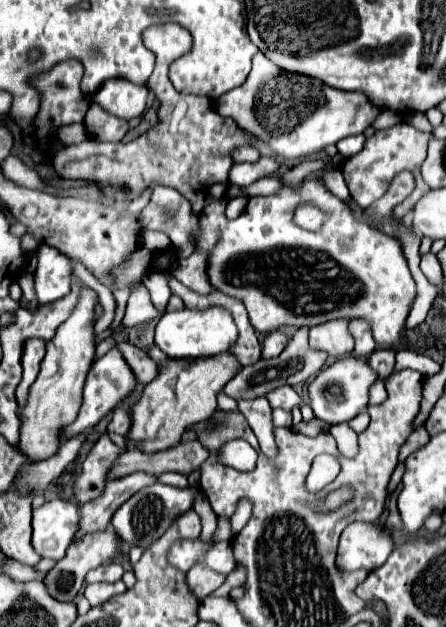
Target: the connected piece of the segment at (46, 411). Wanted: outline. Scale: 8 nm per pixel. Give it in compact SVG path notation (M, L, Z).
M81 282L81 294L77 300L77 306L73 308L71 316L57 328L57 334L47 342L47 354L41 362L41 372L37 376L37 380L33 382L31 390L29 390L29 400L27 406L23 408L21 414L21 444L19 450L25 452L29 456L29 460L37 462L37 460L45 460L51 454L55 454L55 450L59 448L59 432L63 426L71 424L77 418L77 412L81 408L81 394L83 394L83 384L87 378L87 372L91 370L91 364L95 360L95 306L99 302L99 294L89 288L87 284Z

